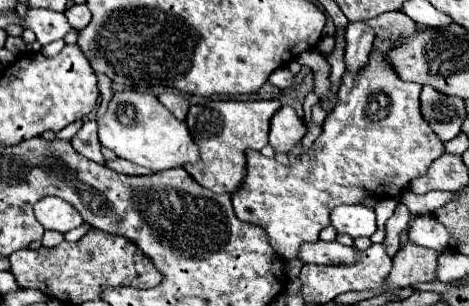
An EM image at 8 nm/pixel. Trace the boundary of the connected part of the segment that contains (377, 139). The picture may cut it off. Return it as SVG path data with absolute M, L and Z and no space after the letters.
M375 49L369 65L357 75L343 75L339 87L339 101L333 113L323 123L323 133L315 139L311 149L297 155L289 167L279 165L275 159L263 157L259 151L247 151L247 177L243 187L233 193L233 209L241 221L265 229L271 247L283 259L295 259L297 249L305 241L317 241L319 231L329 225L329 213L343 203L361 203L363 199L391 199L409 189L411 181L425 175L431 163L445 153L445 143L431 131L419 109L421 85L405 83L397 77L385 55Z

